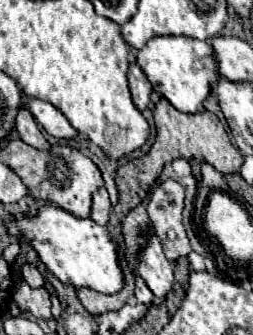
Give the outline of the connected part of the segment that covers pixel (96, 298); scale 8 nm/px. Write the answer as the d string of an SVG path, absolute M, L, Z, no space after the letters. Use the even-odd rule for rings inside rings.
M125 279L125 285L123 285L123 289L117 295L101 295L101 293L89 291L89 289L81 289L79 291L79 299L81 299L83 307L91 315L119 311L125 305L129 295L133 295L133 279Z

